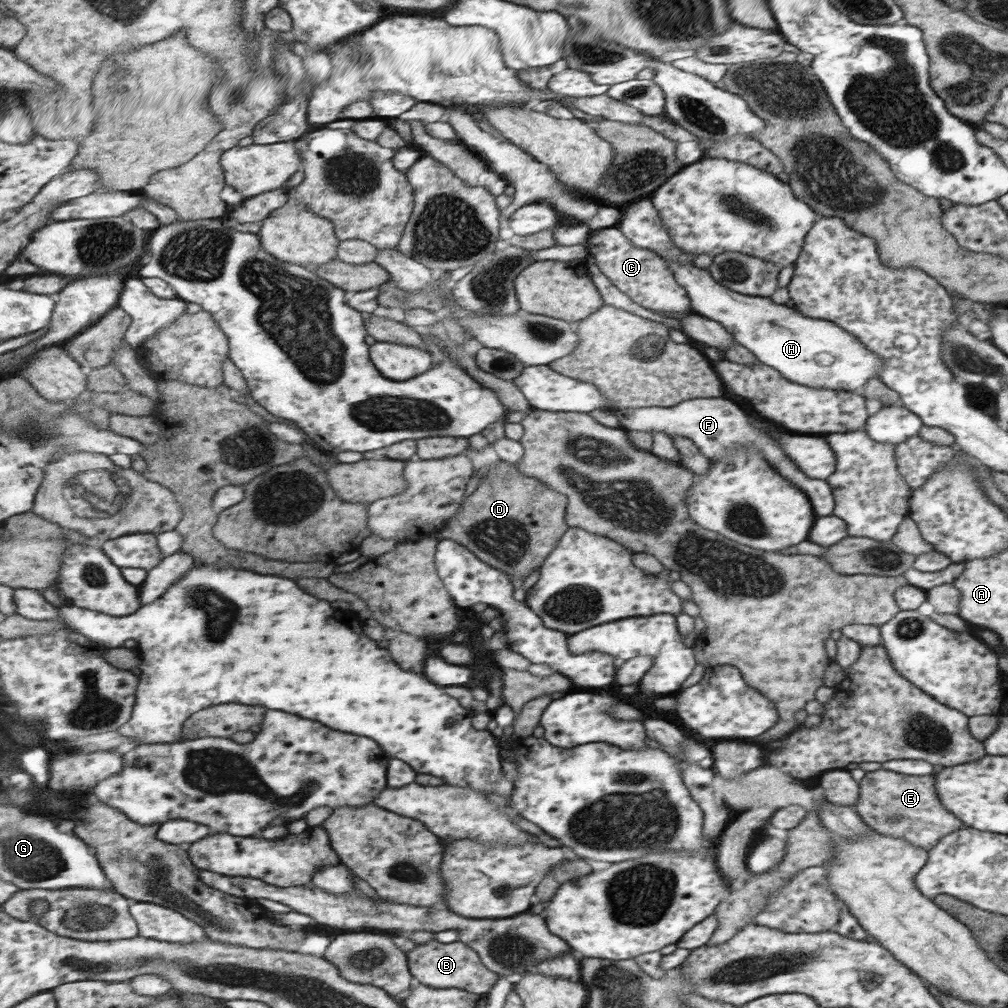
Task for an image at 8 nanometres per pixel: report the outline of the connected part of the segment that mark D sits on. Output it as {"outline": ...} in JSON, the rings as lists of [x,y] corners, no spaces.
{"outline":[[[500,460],[467,498],[463,508],[446,522],[447,527],[438,531],[435,540],[451,540],[464,546],[481,562],[521,582],[533,570],[541,569],[541,563],[569,529],[565,522],[568,502],[568,495],[559,494],[539,479],[525,476]]]}

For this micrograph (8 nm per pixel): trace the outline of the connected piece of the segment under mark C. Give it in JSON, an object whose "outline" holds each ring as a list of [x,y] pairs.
{"outline":[[[611,226],[590,232],[585,248],[595,260],[598,270],[631,301],[653,312],[679,314],[693,312],[687,292],[673,278],[671,268],[659,255],[644,247],[634,245],[625,234]]]}

